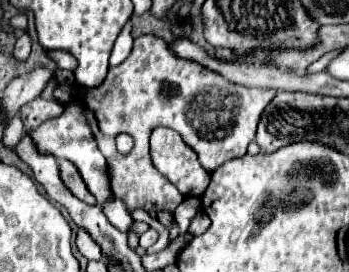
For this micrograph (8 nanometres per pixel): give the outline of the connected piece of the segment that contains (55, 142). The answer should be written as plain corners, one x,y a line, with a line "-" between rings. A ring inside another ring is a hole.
69,101
63,115
59,115
57,119
51,119
49,123
43,123
37,131
33,131
29,135
35,139
35,143
39,145
41,151
49,151
51,155
55,155
59,159
67,159
79,169
85,185
95,195
97,205
105,205
105,203
109,203
113,199
111,187
109,187
109,175
107,175
105,157
101,155
101,151
97,151
97,145
93,143
89,125
85,123
85,119
81,119
81,107
77,107
77,103

